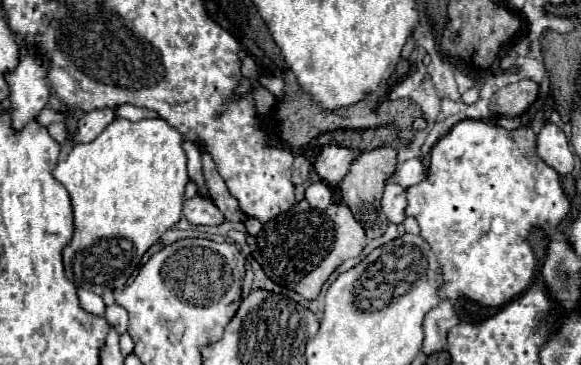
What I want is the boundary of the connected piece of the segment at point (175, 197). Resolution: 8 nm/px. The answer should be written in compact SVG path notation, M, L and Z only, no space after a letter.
M123 118L113 120L95 140L75 144L67 158L57 164L53 176L67 188L73 206L75 234L63 248L65 276L77 286L103 294L105 290L123 288L137 270L143 254L155 244L171 226L181 218L183 194L189 182L187 156L183 150L185 138L163 118L129 122Z

